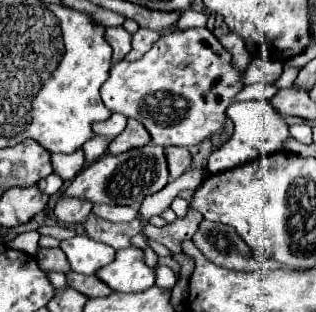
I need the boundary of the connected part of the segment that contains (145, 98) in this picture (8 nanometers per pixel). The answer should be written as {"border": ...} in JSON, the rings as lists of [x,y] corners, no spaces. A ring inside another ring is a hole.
{"border":[[[190,28],[190,30],[182,30],[182,32],[172,32],[172,34],[164,34],[158,38],[158,42],[136,62],[126,62],[126,60],[120,60],[112,66],[110,70],[110,78],[104,82],[102,86],[102,100],[104,104],[112,110],[112,112],[120,112],[128,118],[136,118],[138,122],[144,124],[144,128],[150,132],[152,136],[152,142],[158,144],[158,146],[198,146],[204,138],[212,136],[212,134],[224,134],[224,118],[226,118],[226,108],[232,104],[232,98],[244,88],[240,78],[242,78],[242,72],[238,72],[236,68],[232,68],[230,64],[230,54],[224,50],[224,46],[218,42],[218,38],[208,30],[208,28]]]}

